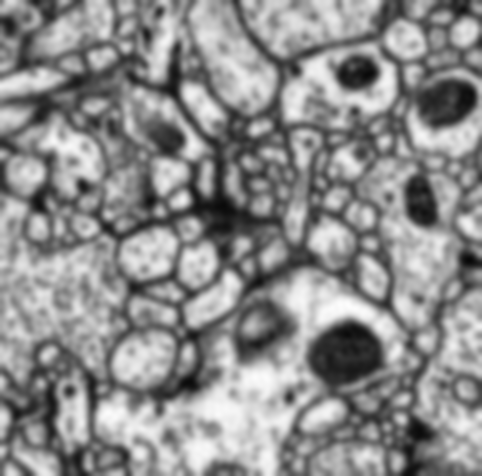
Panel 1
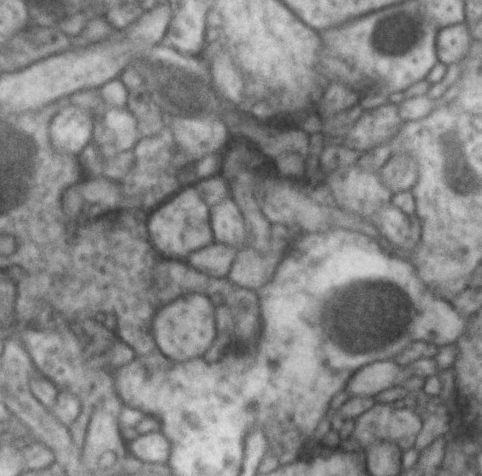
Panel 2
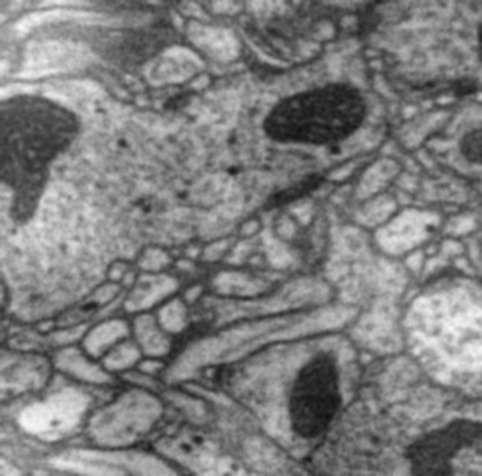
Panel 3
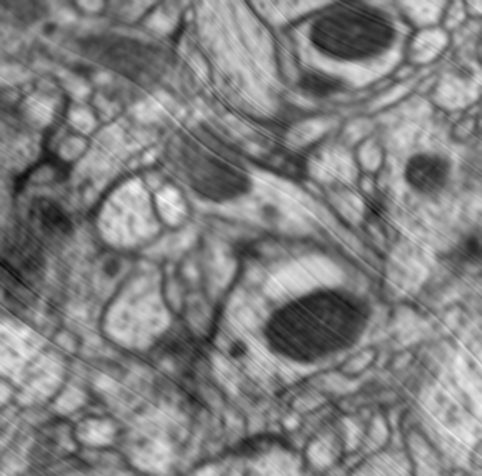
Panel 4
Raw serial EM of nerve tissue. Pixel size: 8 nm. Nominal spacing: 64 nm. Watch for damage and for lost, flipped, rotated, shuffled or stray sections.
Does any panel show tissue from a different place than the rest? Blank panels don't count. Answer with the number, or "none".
3

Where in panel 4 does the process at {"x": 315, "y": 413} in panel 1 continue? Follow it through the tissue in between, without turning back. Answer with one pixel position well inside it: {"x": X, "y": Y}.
{"x": 334, "y": 382}

